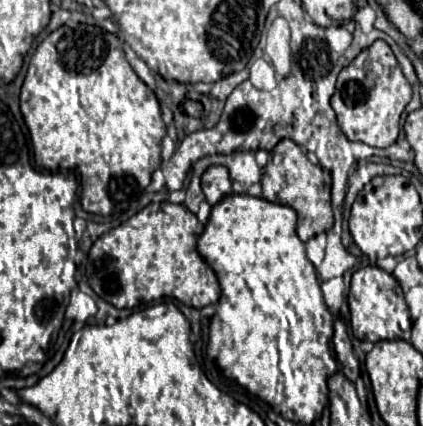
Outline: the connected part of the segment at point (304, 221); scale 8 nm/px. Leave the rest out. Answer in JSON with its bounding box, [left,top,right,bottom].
[261,139,333,241]

